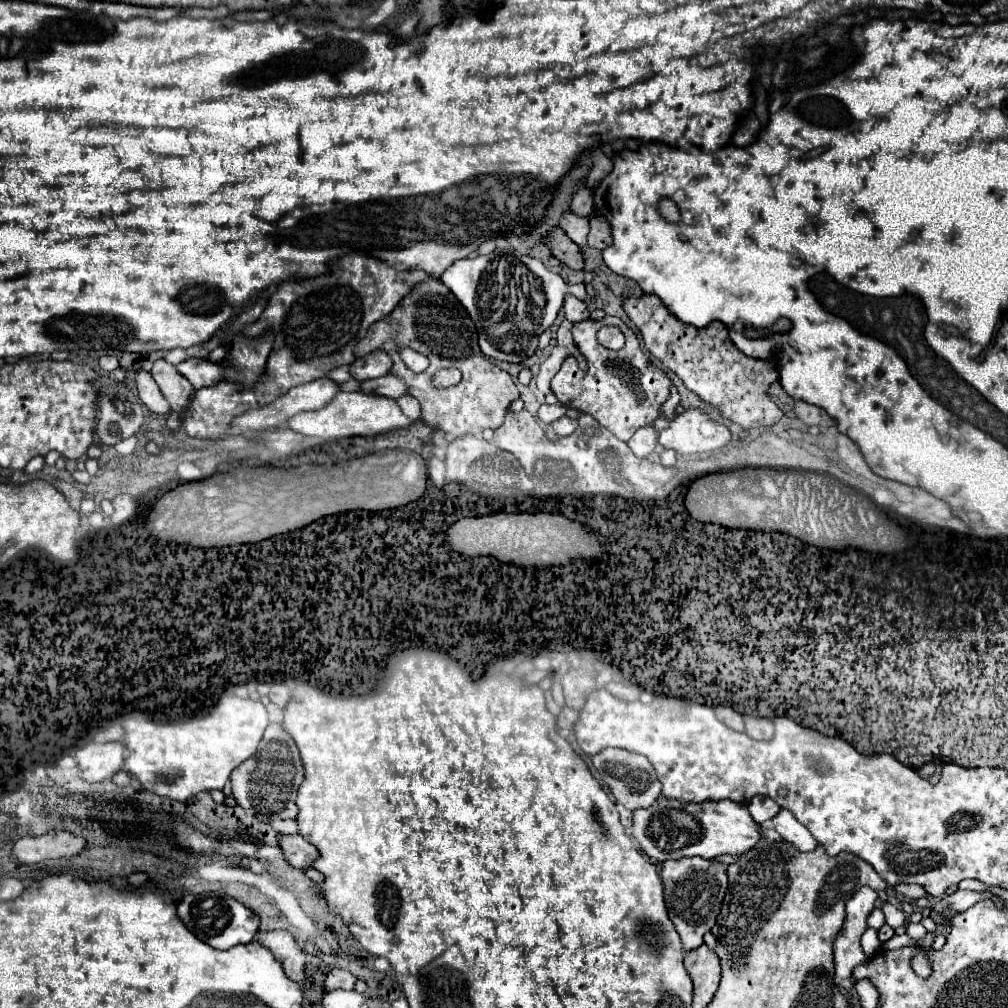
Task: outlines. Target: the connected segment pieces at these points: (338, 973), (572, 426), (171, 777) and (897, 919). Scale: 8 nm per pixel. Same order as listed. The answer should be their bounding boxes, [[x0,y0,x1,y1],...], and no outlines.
[[324,968,356,992],[550,416,578,436],[124,694,268,802],[882,902,906,929]]

